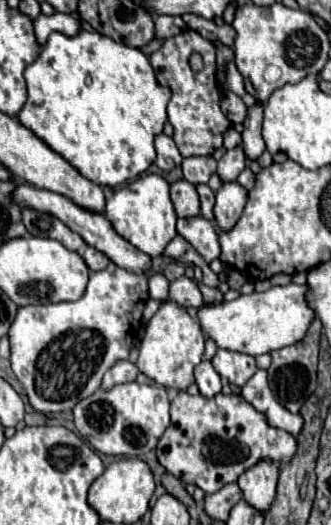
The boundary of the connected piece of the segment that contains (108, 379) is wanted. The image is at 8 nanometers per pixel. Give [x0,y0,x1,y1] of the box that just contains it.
[102,361,138,387]

